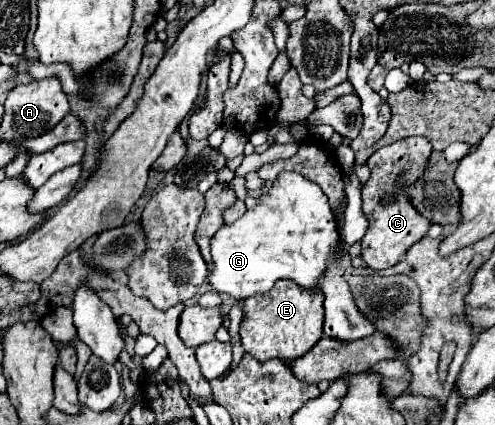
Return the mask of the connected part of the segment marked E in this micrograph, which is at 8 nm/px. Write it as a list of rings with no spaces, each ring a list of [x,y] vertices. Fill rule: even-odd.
[[[278,281],[268,293],[248,297],[246,303],[244,303],[244,317],[242,317],[242,323],[240,323],[240,337],[242,337],[244,349],[262,363],[270,361],[274,357],[292,361],[292,359],[306,355],[324,335],[322,297],[324,295],[320,291],[302,291],[302,287],[298,287],[296,283],[290,283],[290,281]]]

